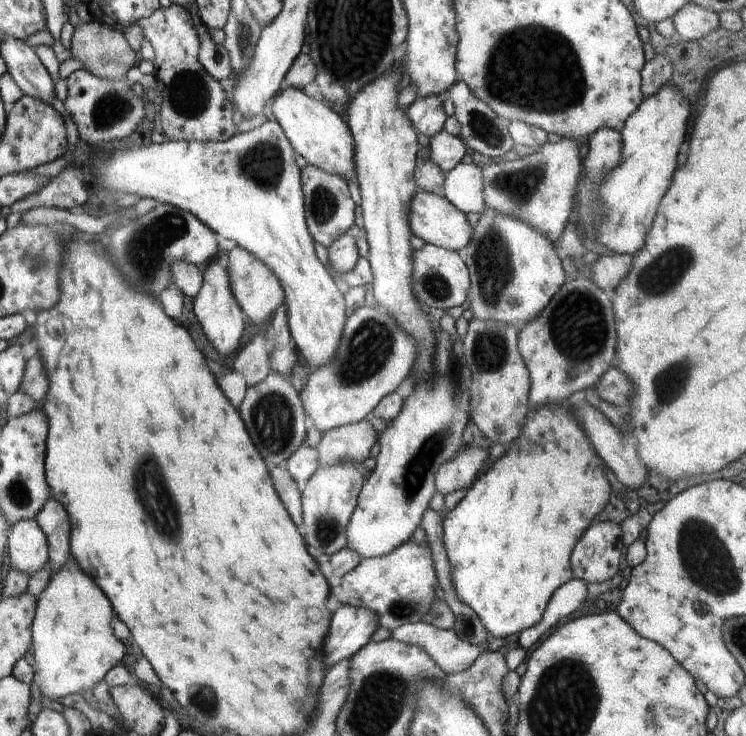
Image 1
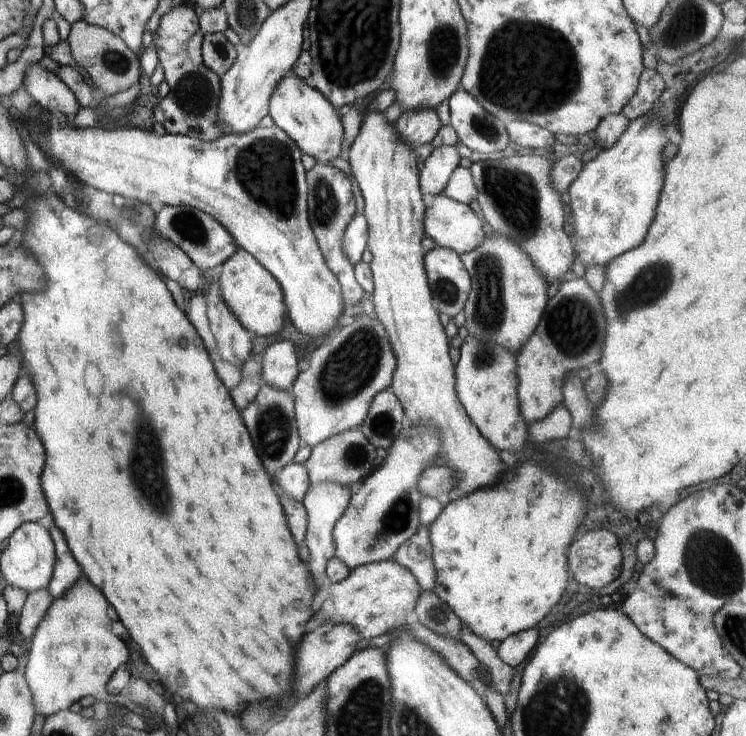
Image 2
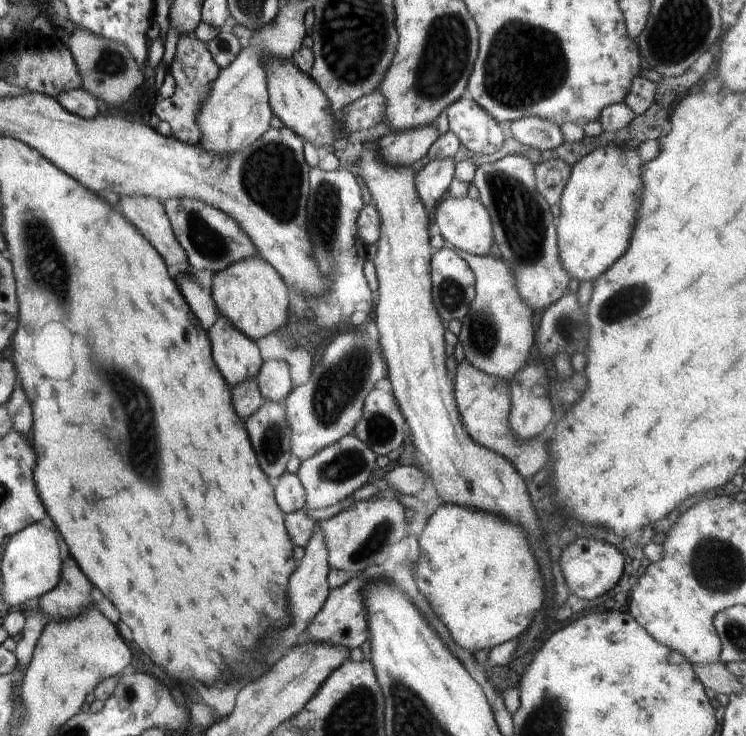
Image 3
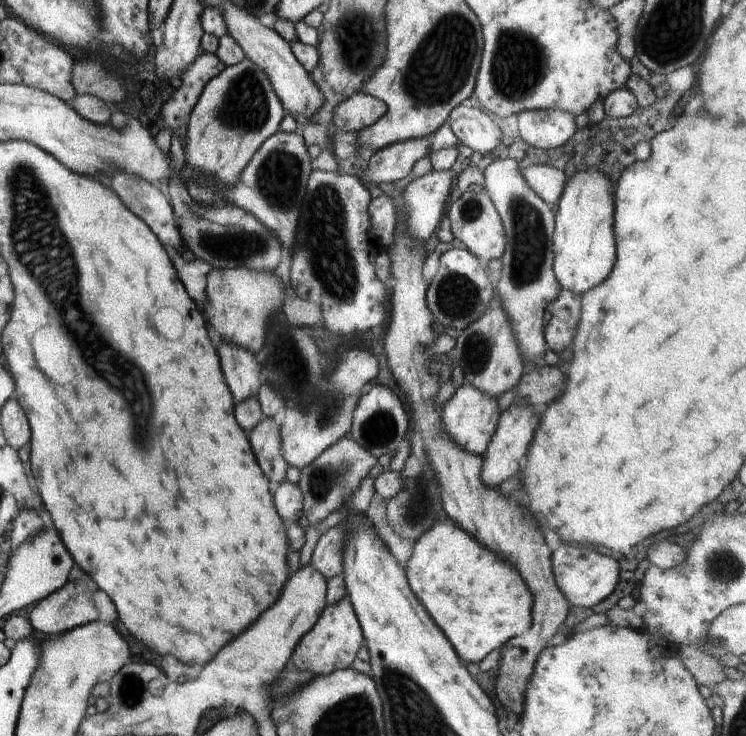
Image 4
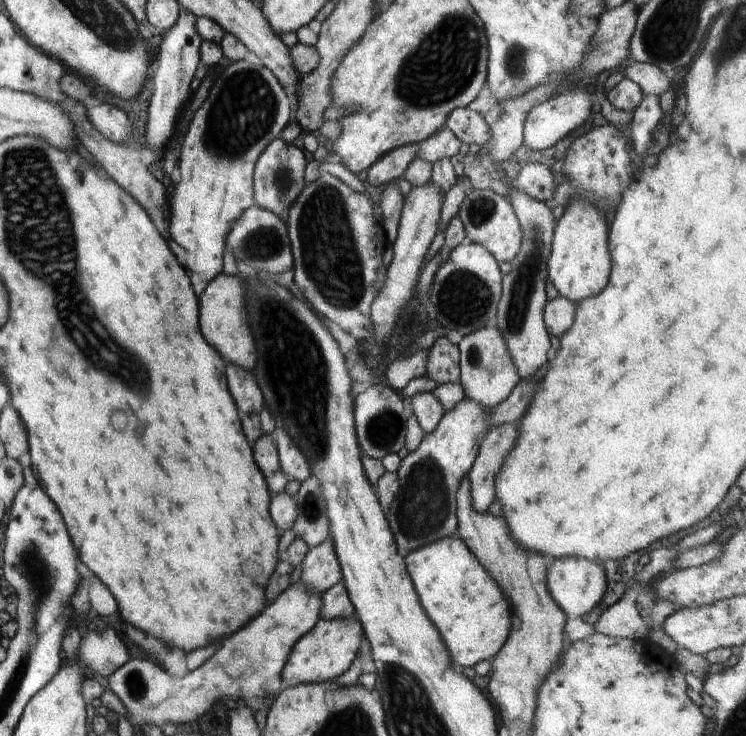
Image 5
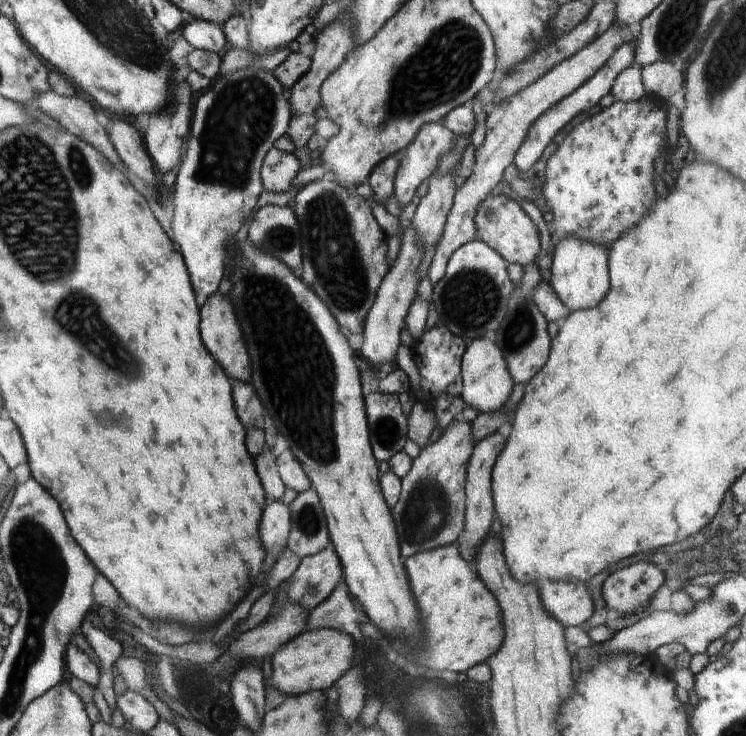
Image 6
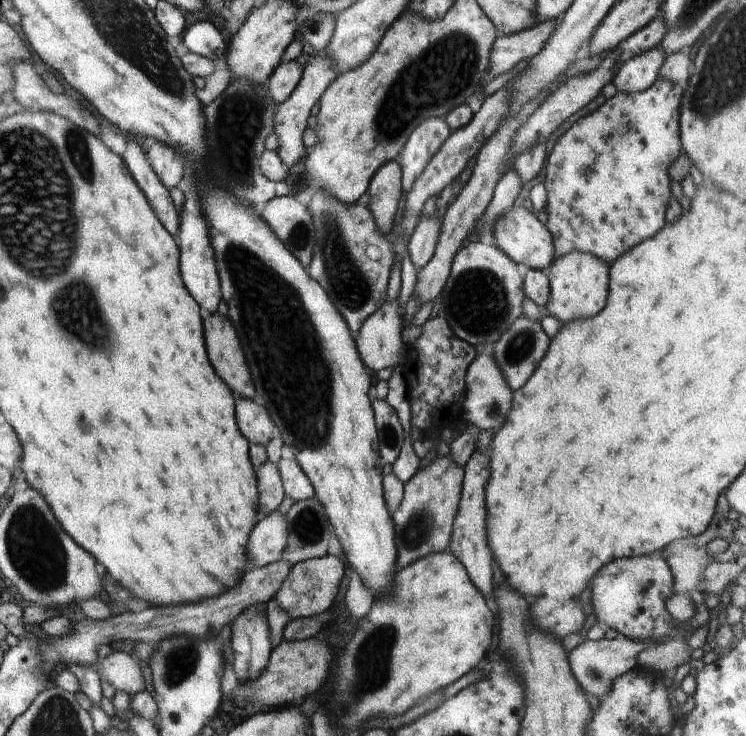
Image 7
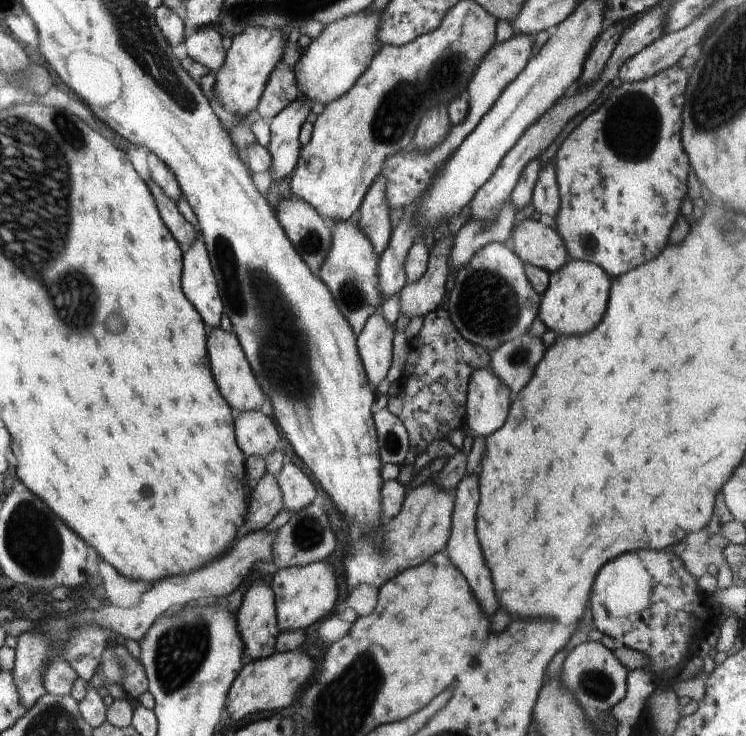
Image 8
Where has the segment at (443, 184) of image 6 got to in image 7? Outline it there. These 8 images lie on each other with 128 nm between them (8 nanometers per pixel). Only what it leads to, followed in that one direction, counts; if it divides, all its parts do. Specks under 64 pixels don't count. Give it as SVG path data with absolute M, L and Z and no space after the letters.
M422 214L418 219L415 229L407 240L408 252L415 267L426 266L426 263L434 256L441 233L441 224L438 215L428 218Z

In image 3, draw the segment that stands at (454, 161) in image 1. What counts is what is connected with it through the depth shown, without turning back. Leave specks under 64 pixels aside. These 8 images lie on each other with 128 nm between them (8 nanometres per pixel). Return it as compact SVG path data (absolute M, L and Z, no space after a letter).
M442 158L428 162L415 174L414 182L418 198L429 213L433 213L447 194L454 179L455 164L453 158Z

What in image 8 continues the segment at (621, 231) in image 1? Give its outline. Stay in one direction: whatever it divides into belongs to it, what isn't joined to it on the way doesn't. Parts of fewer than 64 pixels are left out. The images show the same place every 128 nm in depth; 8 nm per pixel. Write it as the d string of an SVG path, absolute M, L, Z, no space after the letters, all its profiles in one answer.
M568 259L567 263L559 271L553 272L549 278L546 292L541 296L539 304L539 319L547 330L553 330L558 336L564 334L584 334L596 328L606 312L609 301L612 277L597 264L584 262L580 259Z

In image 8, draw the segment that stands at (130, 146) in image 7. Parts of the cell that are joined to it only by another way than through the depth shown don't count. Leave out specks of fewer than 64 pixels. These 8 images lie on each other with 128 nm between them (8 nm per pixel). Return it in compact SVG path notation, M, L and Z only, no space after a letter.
M148 179L146 184L156 201L160 216L164 220L166 228L170 230L172 236L176 239L179 247L186 251L189 244L193 241L195 234L198 233L188 221L184 219L178 211L177 204L171 201L162 192L162 189L152 179Z

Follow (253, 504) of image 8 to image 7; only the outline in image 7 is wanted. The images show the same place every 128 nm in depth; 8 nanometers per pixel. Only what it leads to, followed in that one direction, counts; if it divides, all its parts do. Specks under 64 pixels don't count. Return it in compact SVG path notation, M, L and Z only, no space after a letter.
M270 461L257 468L257 483L259 488L259 507L261 517L276 511L285 497L278 467Z

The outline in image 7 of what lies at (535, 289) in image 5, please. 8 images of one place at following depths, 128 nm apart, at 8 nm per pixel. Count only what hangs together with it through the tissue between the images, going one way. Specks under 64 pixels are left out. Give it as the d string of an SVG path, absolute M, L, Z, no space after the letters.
M522 314L492 344L494 348L493 357L501 368L508 386L513 391L522 388L526 384L526 381L533 375L536 366L544 358L550 341L546 333L544 333L539 320L532 320Z

